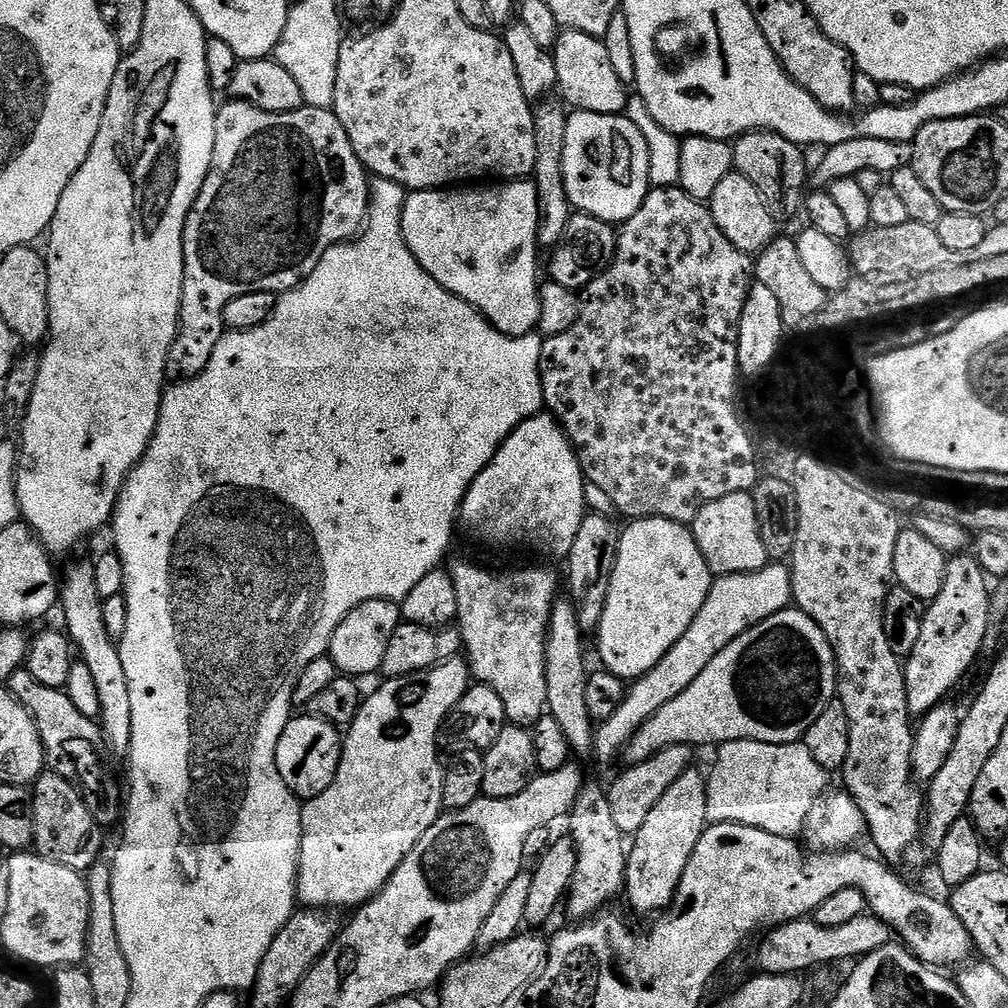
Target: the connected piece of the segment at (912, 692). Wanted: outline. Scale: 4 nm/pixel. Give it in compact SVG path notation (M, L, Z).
M961 554L949 559L942 590L927 605L918 646L903 661L909 712L923 714L945 703L944 695L971 670L984 647L989 595L989 581L975 555Z

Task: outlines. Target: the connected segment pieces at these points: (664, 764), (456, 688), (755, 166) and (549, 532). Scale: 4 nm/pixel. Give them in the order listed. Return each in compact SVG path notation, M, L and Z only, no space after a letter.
M690 744L670 746L650 758L646 758L646 762L625 767L623 769L625 772L612 785L610 783L607 785L610 810L620 832L635 834L638 830L642 830L650 810L654 810L657 802L662 802L662 794L666 794L666 790L670 790L670 785L683 772L687 772L689 768L693 767L692 752L694 752L694 748Z
M467 659L447 660L429 672L415 672L412 676L397 676L383 682L377 692L363 697L354 722L346 729L334 782L300 810L302 842L300 864L296 868L296 894L299 903L312 910L356 910L374 899L394 870L398 870L402 858L418 846L418 838L434 826L444 808L441 753L436 752L436 739L448 713L470 687Z
M767 130L743 132L732 144L733 169L758 189L758 194L762 194L762 202L766 202L766 210L770 210L777 222L801 215L806 189L809 187L808 180L810 184L810 164L808 168L804 152L801 145L790 142L782 134Z
M537 414L531 416L529 420L523 420L522 423L504 439L502 446L494 454L492 461L480 471L478 478L474 478L474 482L468 488L468 493L464 495L464 499L460 502L458 520L463 527L464 524L468 527L468 532L474 539L481 540L482 543L489 544L492 548L533 548L534 551L541 552L544 556L560 556L560 558L566 558L574 546L574 538L578 538L578 530L582 526L585 515L586 481L584 479L584 472L580 469L576 451L572 449L572 444L568 440L566 433L564 433L564 429L560 427L560 424L553 416L550 414Z

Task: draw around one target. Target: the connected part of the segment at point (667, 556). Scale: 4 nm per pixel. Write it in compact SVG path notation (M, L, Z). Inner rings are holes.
M666 518L632 520L629 528L619 533L620 544L616 547L616 561L612 567L610 586L606 594L606 608L602 610L602 620L595 637L600 660L607 671L613 672L619 680L635 682L644 676L690 630L690 622L702 610L702 602L712 589L713 574L708 563L702 558L702 550L692 537L691 527Z

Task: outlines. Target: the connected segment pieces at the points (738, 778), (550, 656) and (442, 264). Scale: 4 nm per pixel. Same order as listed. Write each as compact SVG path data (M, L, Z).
M731 740L715 749L712 773L707 773L708 819L714 824L754 826L779 836L799 837L808 815L829 787L829 769L814 762L803 742L767 744Z
M560 598L552 606L546 646L546 709L547 715L558 722L562 734L566 734L566 742L578 757L592 756L596 742L596 728L590 718L590 710L586 710L586 682L590 675L588 660L584 657L585 633L578 626L576 611L571 599Z
M524 180L455 190L408 192L402 234L410 254L450 294L466 301L503 336L524 336L540 322L536 256L528 252L530 224L524 221Z

